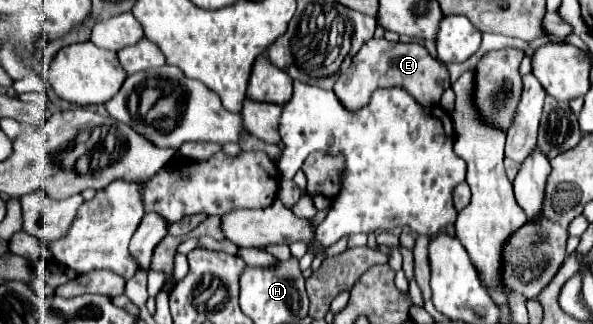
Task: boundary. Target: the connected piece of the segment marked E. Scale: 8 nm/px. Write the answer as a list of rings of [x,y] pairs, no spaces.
[[[370,38],[352,58],[350,68],[336,80],[334,92],[344,106],[358,110],[360,106],[368,104],[372,90],[384,86],[404,86],[420,104],[436,106],[442,92],[450,88],[450,74],[446,64],[442,64],[438,58],[432,58],[422,44],[402,44],[388,42],[386,38]]]

